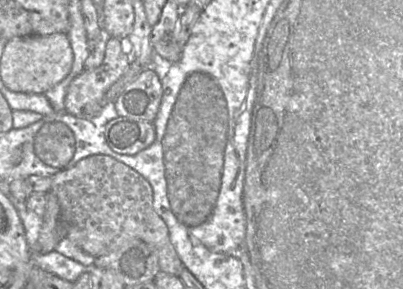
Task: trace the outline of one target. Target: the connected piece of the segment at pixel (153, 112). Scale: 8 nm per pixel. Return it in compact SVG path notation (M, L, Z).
M150 66L128 83L113 102L117 115L153 121L159 111L164 88L162 79Z

